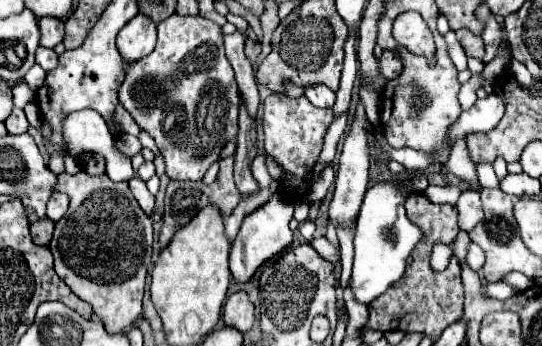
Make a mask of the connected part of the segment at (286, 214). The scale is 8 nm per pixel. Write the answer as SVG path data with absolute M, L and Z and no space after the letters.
M280 193L273 194L268 203L247 215L247 219L243 219L239 235L235 237L235 243L231 245L229 253L229 271L233 283L247 283L263 263L283 253L293 243L293 231L289 229L291 219L293 219L293 205L285 201Z

